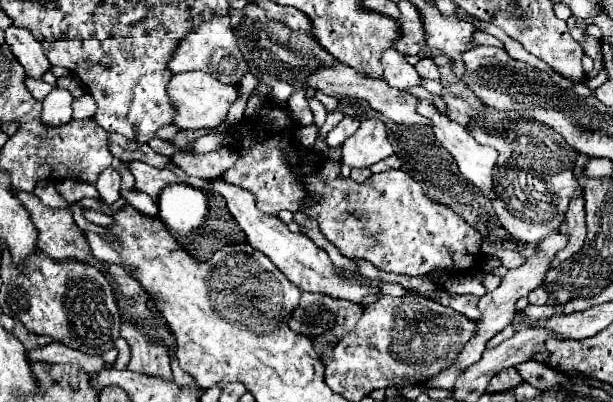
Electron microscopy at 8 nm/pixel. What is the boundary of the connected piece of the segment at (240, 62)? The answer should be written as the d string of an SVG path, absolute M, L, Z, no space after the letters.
M214 17L212 21L204 21L204 25L198 25L192 33L186 33L186 37L180 39L180 45L176 47L176 53L168 61L166 69L170 69L172 73L204 71L226 85L240 83L242 75L248 71L248 65L236 45L236 37L230 29L230 17Z

